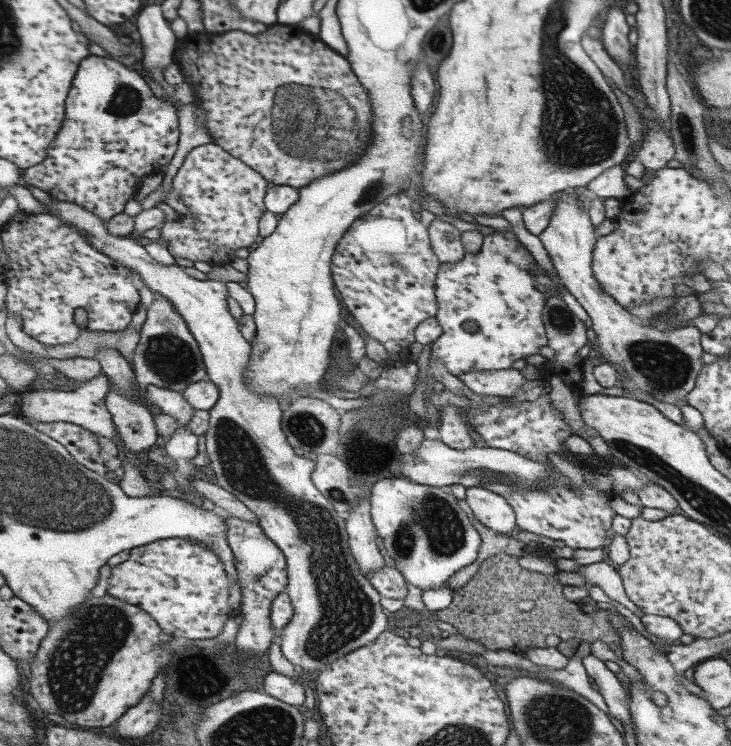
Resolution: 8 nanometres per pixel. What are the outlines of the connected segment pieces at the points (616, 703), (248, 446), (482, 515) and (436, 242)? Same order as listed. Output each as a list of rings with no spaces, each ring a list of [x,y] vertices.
[[[592,653],[583,656],[582,662],[587,675],[592,677],[593,682],[598,685],[598,692],[604,697],[605,703],[610,709],[610,714],[613,714],[614,718],[618,718],[623,726],[626,724],[626,726],[634,729],[629,711],[629,698],[615,674],[608,670],[604,661],[598,659]]]
[[[31,186],[30,190],[38,201],[47,206],[47,210],[49,210],[50,214],[61,215],[61,218],[64,218],[66,222],[77,227],[78,230],[85,234],[85,236],[89,238],[89,241],[92,242],[94,246],[98,247],[98,250],[101,250],[104,254],[110,255],[114,260],[120,261],[129,269],[135,270],[135,272],[140,274],[143,282],[152,290],[152,292],[157,292],[158,294],[165,296],[166,300],[169,300],[172,303],[175,311],[186,321],[192,337],[197,340],[201,355],[203,356],[207,379],[216,383],[220,390],[220,400],[218,400],[217,404],[209,410],[209,427],[205,434],[207,452],[210,460],[209,464],[215,472],[216,483],[224,488],[224,490],[230,492],[230,494],[233,494],[237,500],[241,500],[257,516],[257,522],[265,531],[266,536],[269,536],[269,540],[272,540],[272,542],[276,543],[277,546],[281,548],[281,551],[285,554],[285,559],[288,560],[288,586],[286,592],[291,600],[292,607],[294,607],[295,615],[283,628],[283,633],[281,634],[281,652],[283,652],[284,656],[296,667],[296,670],[304,670],[304,672],[308,672],[308,674],[310,674],[310,672],[316,674],[317,672],[324,670],[324,666],[327,664],[336,662],[341,656],[352,653],[353,650],[360,649],[362,646],[366,646],[369,643],[376,641],[377,638],[386,631],[386,626],[388,626],[386,614],[384,614],[384,610],[382,610],[382,606],[380,606],[381,594],[378,594],[376,588],[370,586],[371,582],[366,580],[366,576],[362,574],[358,567],[357,560],[353,558],[353,554],[349,548],[349,534],[346,534],[346,520],[338,516],[334,507],[329,504],[321,492],[316,490],[316,485],[313,483],[313,480],[310,480],[310,474],[312,474],[312,471],[315,469],[315,462],[308,460],[308,456],[306,458],[298,456],[298,454],[294,452],[292,444],[288,444],[289,440],[286,440],[287,436],[284,436],[284,428],[280,428],[280,418],[284,416],[284,410],[280,410],[280,406],[278,406],[279,399],[276,396],[273,396],[273,394],[258,394],[257,391],[252,389],[252,385],[250,385],[248,377],[246,377],[246,372],[248,372],[248,366],[250,365],[252,344],[244,339],[244,336],[240,333],[237,319],[232,317],[232,314],[228,310],[228,301],[226,301],[226,299],[229,295],[226,283],[211,279],[206,279],[206,282],[202,282],[202,280],[196,280],[196,278],[188,276],[180,265],[161,264],[152,258],[152,254],[146,250],[146,245],[143,246],[140,242],[136,242],[136,240],[112,234],[108,222],[93,210],[88,210],[88,208],[80,206],[78,203],[60,201],[54,198],[49,191],[37,188],[36,186]]]
[[[481,486],[468,487],[465,500],[476,519],[495,533],[513,535],[518,531],[516,513],[501,494]]]
[[[434,219],[430,223],[429,231],[433,250],[442,263],[452,264],[464,258],[464,247],[460,241],[461,232],[454,225],[444,220]]]

